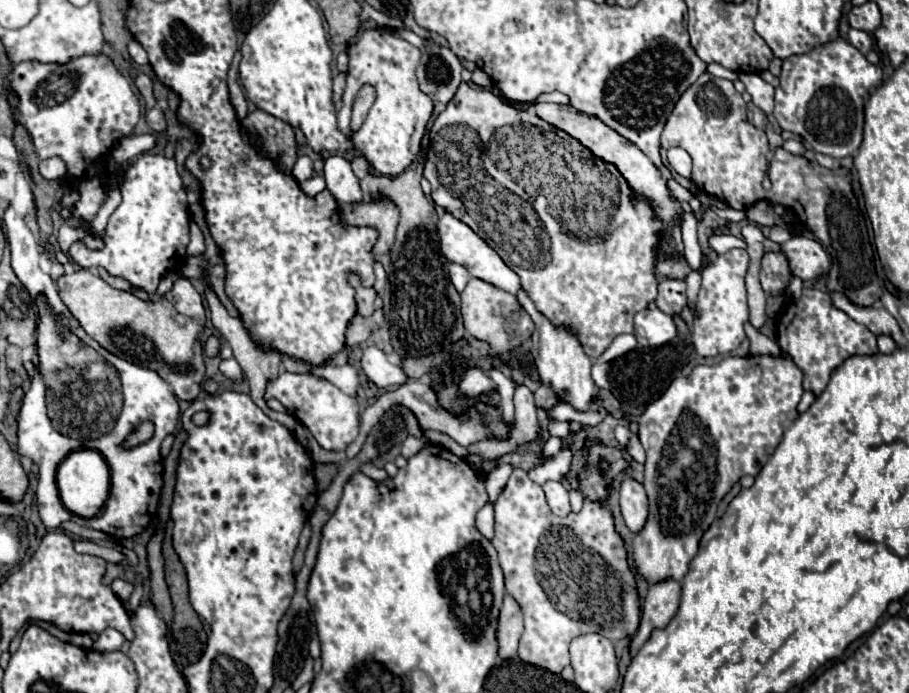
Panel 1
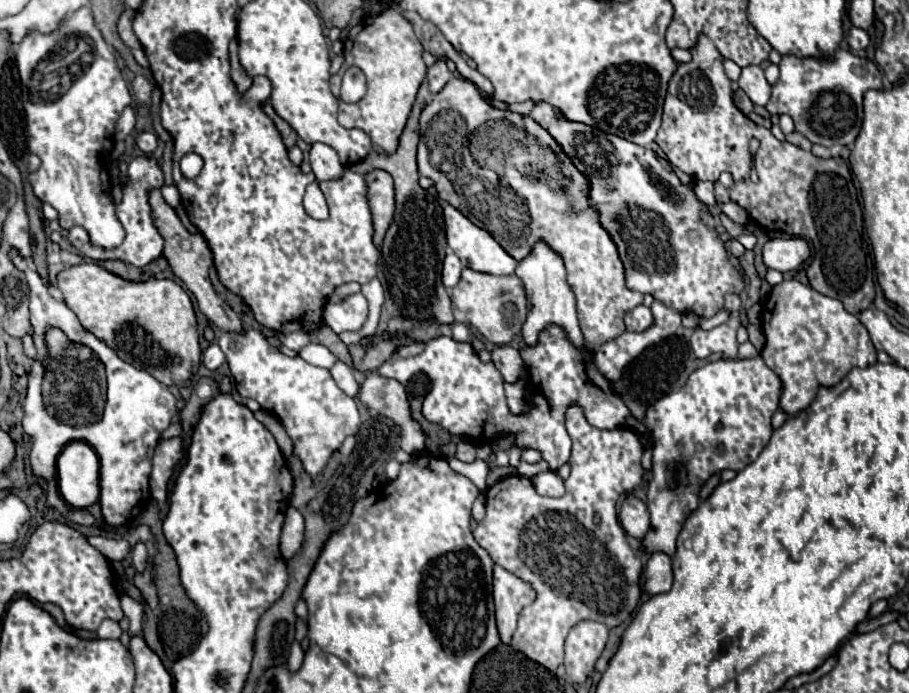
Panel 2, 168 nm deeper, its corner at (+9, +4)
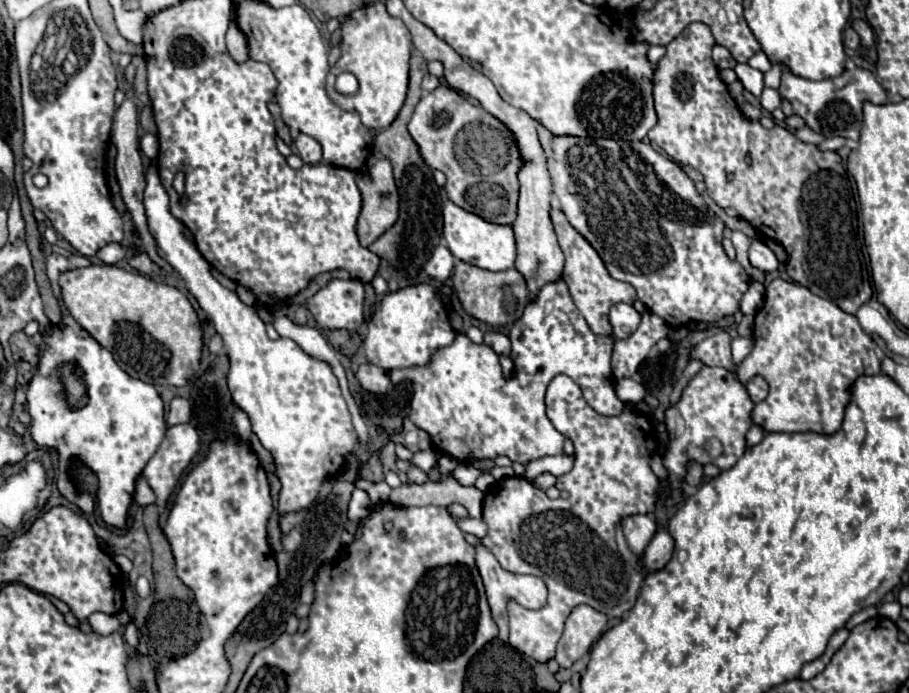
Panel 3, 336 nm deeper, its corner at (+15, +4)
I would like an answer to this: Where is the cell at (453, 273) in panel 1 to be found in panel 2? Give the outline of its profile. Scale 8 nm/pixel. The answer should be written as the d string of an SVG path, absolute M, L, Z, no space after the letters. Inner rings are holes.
M448 250L446 258L444 258L444 268L442 268L442 284L444 284L446 288L454 288L454 286L458 284L458 280L460 280L462 268L464 268L464 266L462 266L460 258L458 258L454 252Z

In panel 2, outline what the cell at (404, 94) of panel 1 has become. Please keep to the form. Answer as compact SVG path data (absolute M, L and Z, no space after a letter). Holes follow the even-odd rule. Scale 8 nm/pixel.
M386 10L378 16L364 18L356 28L350 30L348 40L344 42L344 64L338 74L330 80L330 90L338 98L340 80L344 70L358 66L368 80L366 96L356 104L338 102L338 122L344 128L362 128L376 146L384 152L394 152L398 138L406 126L408 114L416 100L420 82L426 76L426 64L422 60L422 44L418 42L410 22L398 10Z

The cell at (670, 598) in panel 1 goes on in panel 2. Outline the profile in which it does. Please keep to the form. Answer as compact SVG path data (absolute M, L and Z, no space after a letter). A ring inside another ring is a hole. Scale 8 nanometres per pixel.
M654 552L644 570L644 590L654 596L672 588L672 560L664 552Z

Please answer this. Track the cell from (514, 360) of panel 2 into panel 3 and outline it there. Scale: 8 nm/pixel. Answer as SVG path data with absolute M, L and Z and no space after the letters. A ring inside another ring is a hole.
M486 332L484 344L490 346L498 356L510 356L510 340L500 332Z

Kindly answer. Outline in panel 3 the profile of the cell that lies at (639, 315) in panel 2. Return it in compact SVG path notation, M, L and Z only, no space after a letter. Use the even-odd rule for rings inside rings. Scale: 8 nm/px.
M616 304L610 310L610 324L616 338L628 338L640 324L640 314L630 304Z

